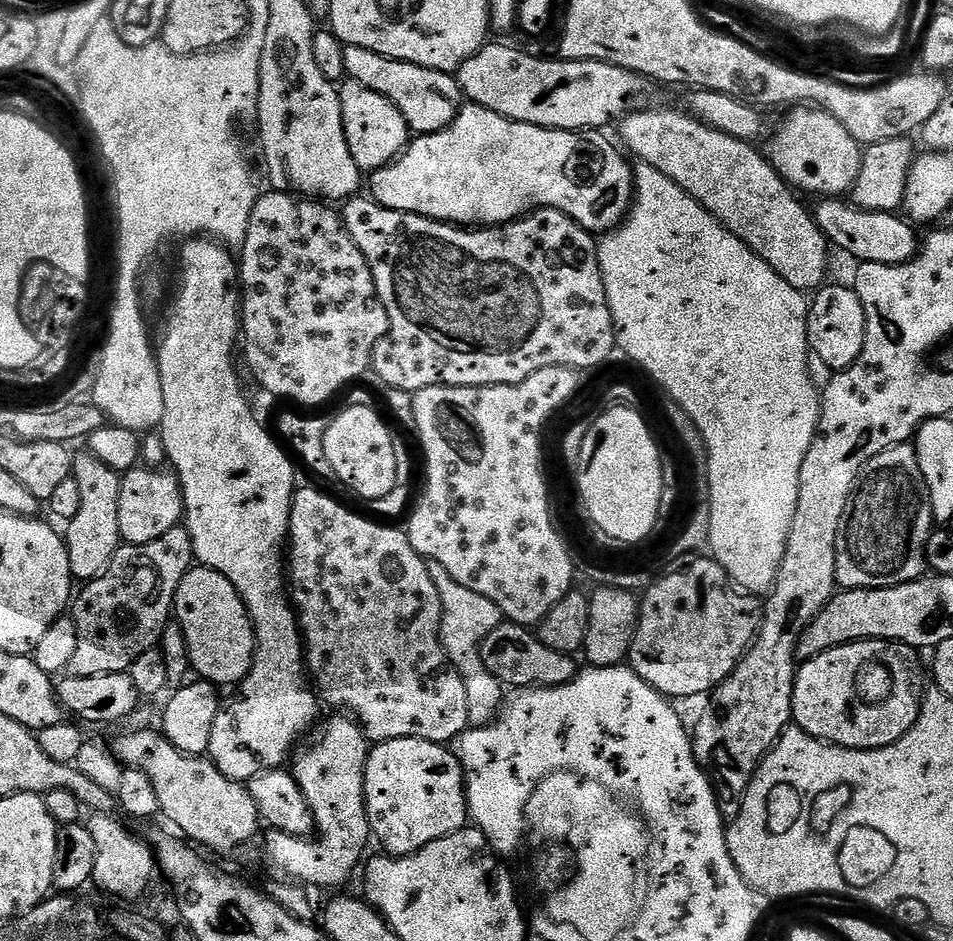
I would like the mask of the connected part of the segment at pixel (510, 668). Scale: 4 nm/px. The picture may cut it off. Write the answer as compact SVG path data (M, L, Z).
M502 622L480 644L482 662L494 678L512 690L527 690L529 688L557 688L569 684L576 675L578 667L571 655L558 650L550 650L540 641L535 631L529 630L523 624Z

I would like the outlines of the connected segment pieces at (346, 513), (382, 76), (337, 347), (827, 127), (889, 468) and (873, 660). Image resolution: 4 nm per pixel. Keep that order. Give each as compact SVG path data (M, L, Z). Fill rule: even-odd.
M301 487L292 497L292 513L288 527L290 555L286 564L290 569L290 595L296 610L296 618L300 621L300 631L304 641L306 668L314 681L315 691L322 697L325 705L333 704L336 710L351 714L373 745L385 744L398 738L422 738L426 742L447 745L463 737L470 728L466 710L466 686L440 641L442 604L438 598L438 586L434 586L434 578L430 578L428 561L414 550L414 546L408 541L407 531L400 529L399 532L388 524L375 524L374 521L351 512L334 497L327 496L316 488L303 488Z
M362 46L345 47L344 57L347 79L366 86L366 90L374 90L374 94L382 94L382 98L391 100L394 107L406 118L413 133L423 134L442 130L450 126L453 118L460 113L462 93L460 81L455 75L433 68L414 66L410 62L391 60Z
M268 190L250 214L250 230L239 261L242 285L242 348L252 376L268 392L300 404L324 404L339 388L369 371L374 346L388 334L386 306L376 292L370 266L335 207L316 198Z
M792 106L780 120L776 133L768 140L766 159L778 175L793 189L804 192L817 192L820 198L840 198L851 193L852 183L858 178L858 170L864 161L862 146L829 112L815 106Z
M911 443L896 444L893 448L882 450L882 454L871 456L863 470L860 472L858 480L859 483L852 489L852 497L848 499L844 517L840 519L840 529L838 530L838 538L836 539L837 585L844 590L850 588L889 588L895 584L905 584L906 582L914 582L915 580L921 579L928 568L926 549L928 547L928 539L932 537L934 531L934 521L932 518L932 507L928 501L928 487L922 478L922 470L918 466L915 447L913 447Z
M855 640L852 644L843 644L842 646L838 646L837 648L831 648L830 650L826 650L822 654L818 654L814 658L810 658L809 660L803 661L799 665L798 671L796 673L796 683L792 686L792 718L795 724L795 727L801 728L806 734L810 734L814 738L818 738L819 740L824 740L827 744L837 744L839 748L885 748L886 746L890 746L891 744L896 744L898 742L898 738L902 738L907 734L910 730L910 726L914 726L914 722L918 718L918 714L920 713L920 701L924 699L924 694L926 691L926 685L924 685L924 676L926 680L926 672L920 669L920 660L918 657L917 649L911 648L908 644L897 644L895 640Z

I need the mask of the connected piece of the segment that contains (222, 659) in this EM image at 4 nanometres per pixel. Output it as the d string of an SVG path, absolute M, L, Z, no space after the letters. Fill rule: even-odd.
M203 566L189 568L176 591L174 620L182 626L186 634L188 659L197 677L210 680L217 686L223 684L236 686L248 677L256 649L256 635L252 629L252 619L248 617L248 611L238 590L234 590L234 586L226 577Z

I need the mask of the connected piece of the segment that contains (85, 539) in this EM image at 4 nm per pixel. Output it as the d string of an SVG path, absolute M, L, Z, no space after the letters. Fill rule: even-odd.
M84 450L72 461L72 477L80 487L82 503L78 514L67 521L66 543L70 554L70 570L77 581L87 582L100 575L104 567L114 558L116 549L120 547L120 527L118 526L118 494L120 493L121 473L112 469Z

